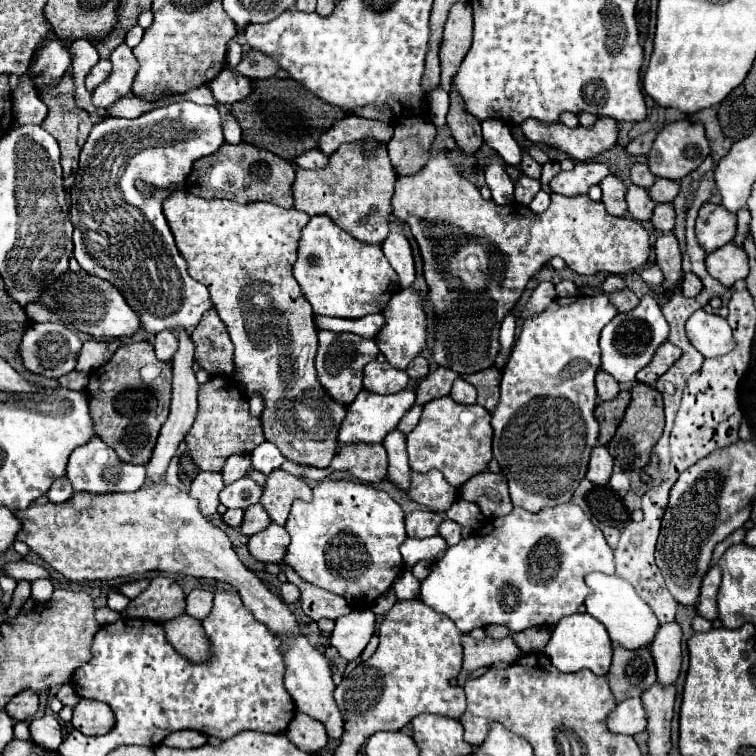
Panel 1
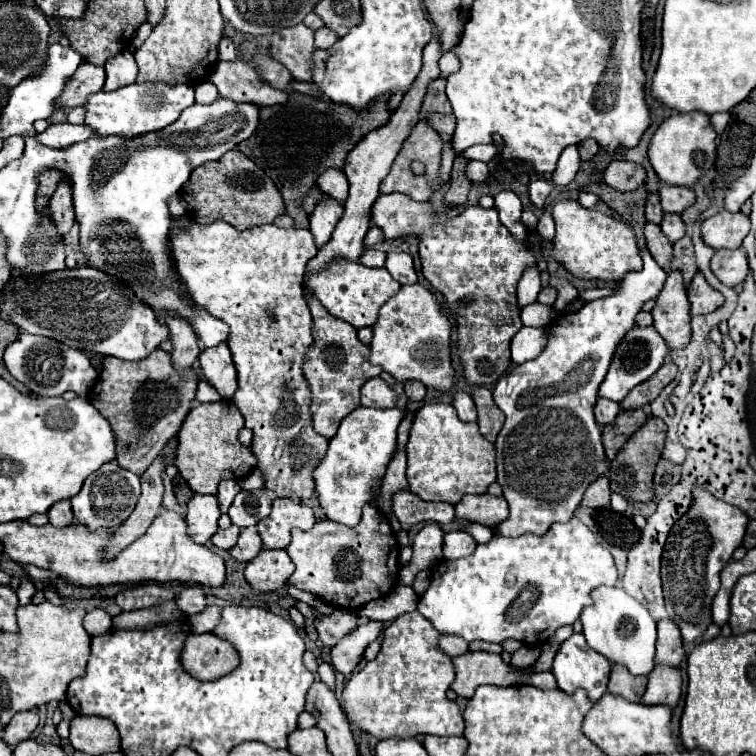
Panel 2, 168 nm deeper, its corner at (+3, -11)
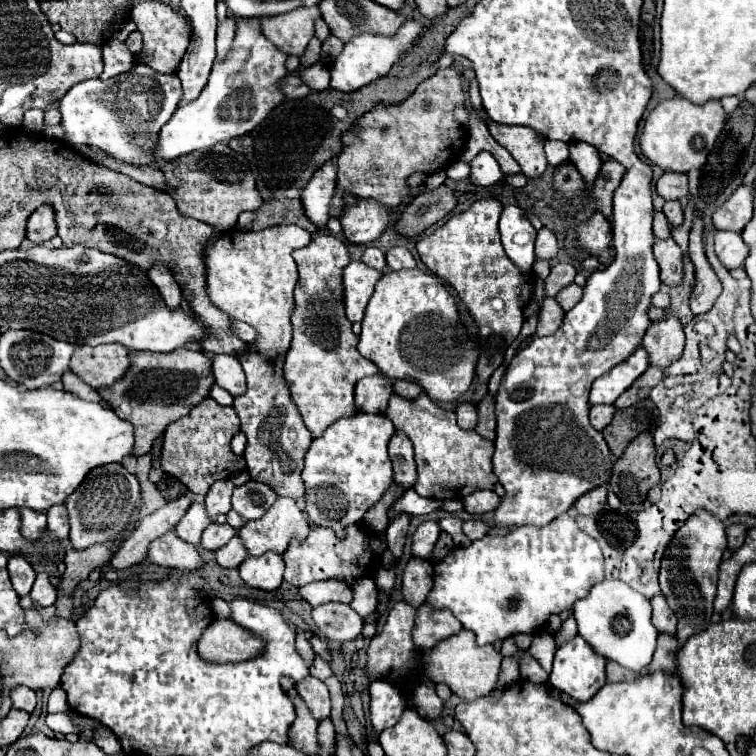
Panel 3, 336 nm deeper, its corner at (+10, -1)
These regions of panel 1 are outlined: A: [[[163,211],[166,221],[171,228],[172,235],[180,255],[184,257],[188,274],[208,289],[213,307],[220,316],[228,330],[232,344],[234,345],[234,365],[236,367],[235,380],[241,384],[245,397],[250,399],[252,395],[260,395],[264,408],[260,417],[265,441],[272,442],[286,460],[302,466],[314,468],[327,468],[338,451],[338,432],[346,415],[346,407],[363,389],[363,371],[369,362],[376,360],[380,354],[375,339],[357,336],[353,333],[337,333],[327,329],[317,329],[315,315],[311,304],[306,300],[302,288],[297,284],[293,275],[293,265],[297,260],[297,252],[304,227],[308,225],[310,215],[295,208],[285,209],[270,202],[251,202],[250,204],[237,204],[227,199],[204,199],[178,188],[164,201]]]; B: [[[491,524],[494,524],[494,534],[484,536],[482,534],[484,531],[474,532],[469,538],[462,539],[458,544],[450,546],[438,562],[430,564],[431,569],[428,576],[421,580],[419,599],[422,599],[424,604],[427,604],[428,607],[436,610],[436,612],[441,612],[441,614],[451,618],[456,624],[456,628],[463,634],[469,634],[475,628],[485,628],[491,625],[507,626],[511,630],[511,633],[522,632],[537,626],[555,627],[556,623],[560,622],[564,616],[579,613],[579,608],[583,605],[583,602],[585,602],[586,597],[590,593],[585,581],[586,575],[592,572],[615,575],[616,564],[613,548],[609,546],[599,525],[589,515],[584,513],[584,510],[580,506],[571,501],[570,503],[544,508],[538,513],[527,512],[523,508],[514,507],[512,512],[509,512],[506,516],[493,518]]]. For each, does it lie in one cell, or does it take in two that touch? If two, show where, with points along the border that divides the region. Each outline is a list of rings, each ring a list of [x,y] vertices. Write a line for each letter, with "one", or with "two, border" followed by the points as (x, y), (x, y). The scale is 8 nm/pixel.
A: two, border (319, 329), (316, 332), (317, 349), (314, 356), (317, 381), (333, 399), (344, 406)
B: one

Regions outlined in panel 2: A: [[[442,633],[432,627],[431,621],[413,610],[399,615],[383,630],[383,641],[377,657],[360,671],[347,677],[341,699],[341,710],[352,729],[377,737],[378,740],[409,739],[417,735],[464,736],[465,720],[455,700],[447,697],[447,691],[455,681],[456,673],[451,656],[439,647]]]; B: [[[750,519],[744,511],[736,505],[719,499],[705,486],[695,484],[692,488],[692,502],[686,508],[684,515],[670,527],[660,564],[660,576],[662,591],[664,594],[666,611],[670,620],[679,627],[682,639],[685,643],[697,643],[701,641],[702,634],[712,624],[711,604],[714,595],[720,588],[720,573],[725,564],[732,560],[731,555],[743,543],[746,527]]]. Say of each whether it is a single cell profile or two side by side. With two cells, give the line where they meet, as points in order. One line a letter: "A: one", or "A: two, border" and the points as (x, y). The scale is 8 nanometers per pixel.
A: one
B: one

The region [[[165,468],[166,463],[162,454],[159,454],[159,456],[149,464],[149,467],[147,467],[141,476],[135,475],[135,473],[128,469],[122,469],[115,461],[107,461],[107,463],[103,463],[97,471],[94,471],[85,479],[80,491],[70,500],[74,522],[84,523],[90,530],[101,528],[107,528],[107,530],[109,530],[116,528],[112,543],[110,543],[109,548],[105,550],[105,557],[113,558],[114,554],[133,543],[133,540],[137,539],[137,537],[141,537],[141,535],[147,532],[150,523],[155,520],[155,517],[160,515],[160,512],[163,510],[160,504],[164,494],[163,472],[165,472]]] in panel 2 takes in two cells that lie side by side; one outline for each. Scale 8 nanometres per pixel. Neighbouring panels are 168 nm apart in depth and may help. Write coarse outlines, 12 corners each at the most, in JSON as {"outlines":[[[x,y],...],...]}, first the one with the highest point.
{"outlines":[[[162,454],[140,476],[139,500],[105,557],[147,532],[163,510]],[[107,461],[70,500],[74,522],[118,528],[140,476]]]}

